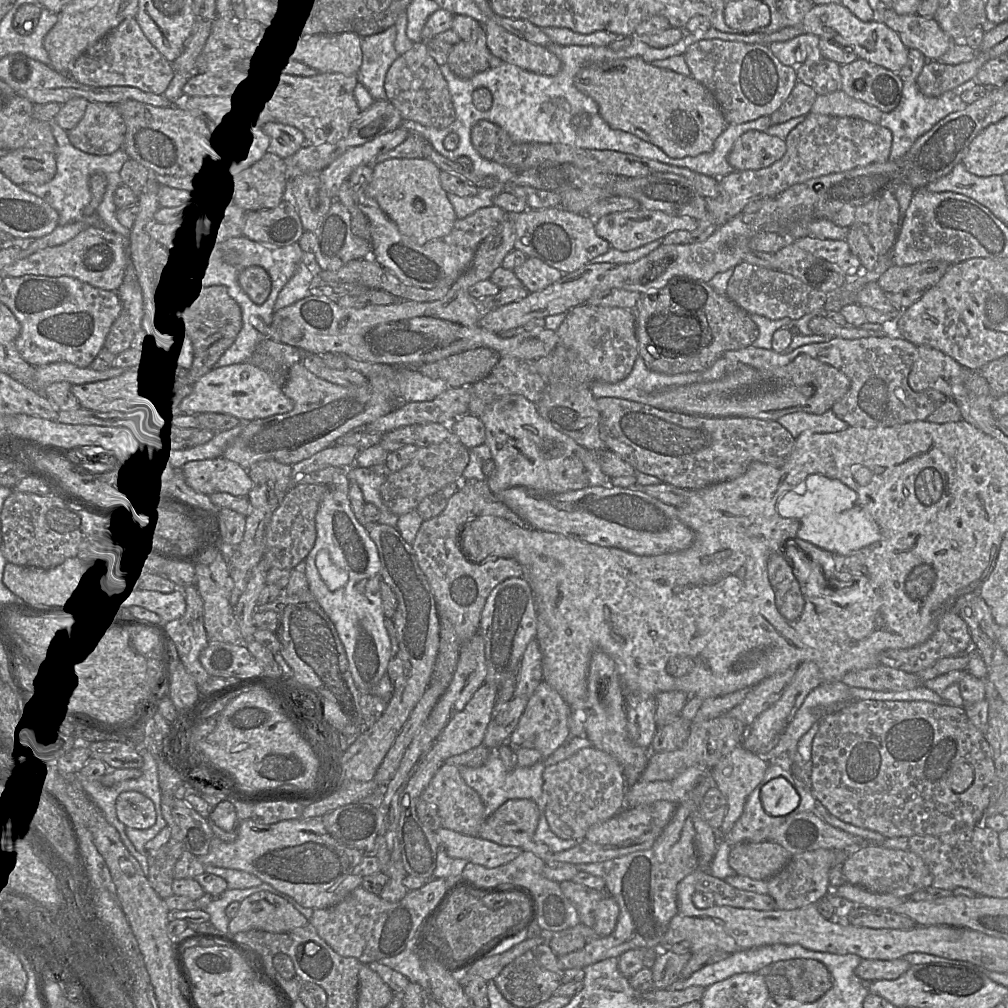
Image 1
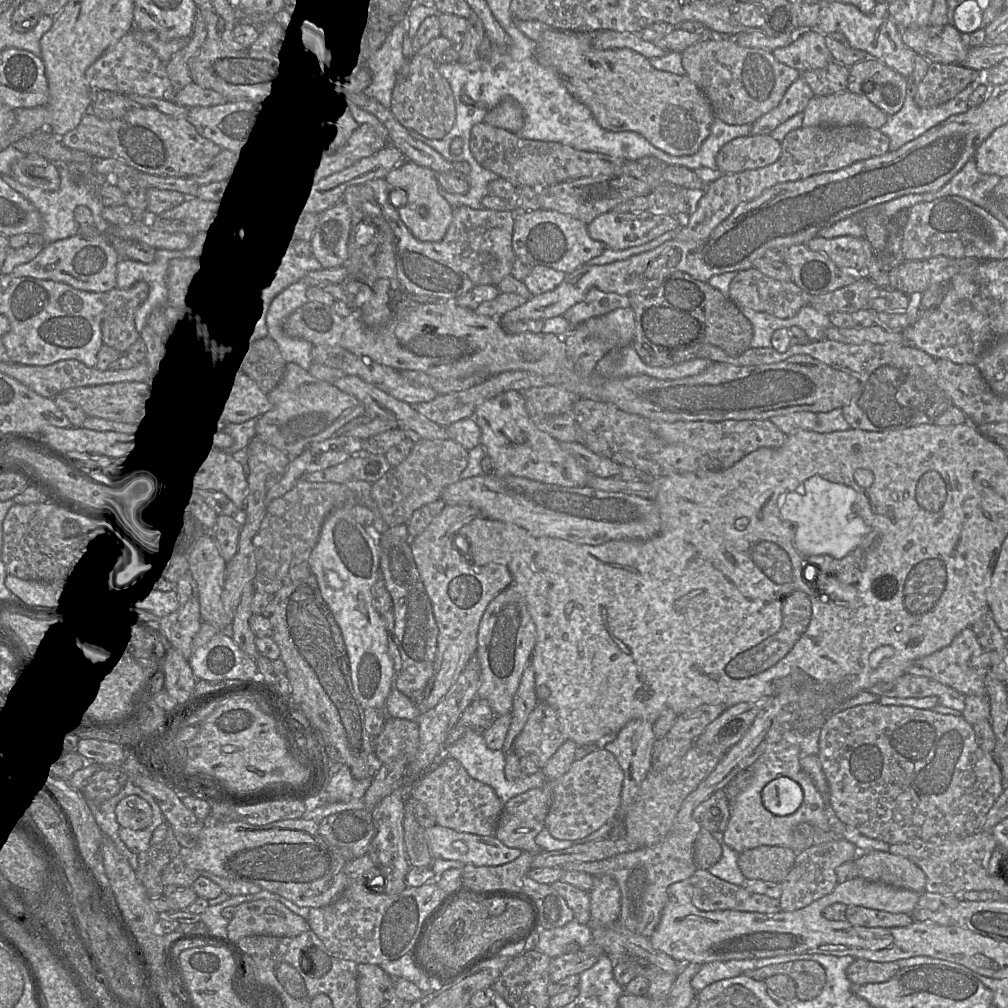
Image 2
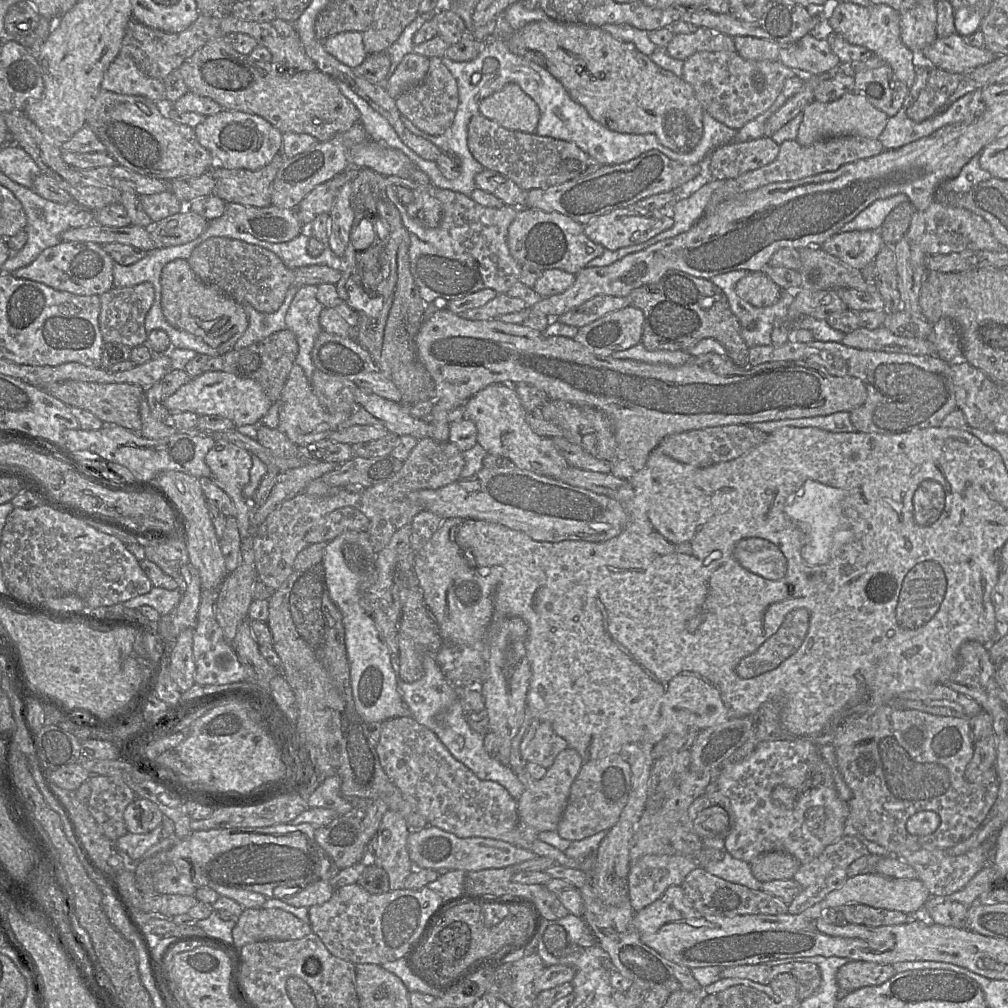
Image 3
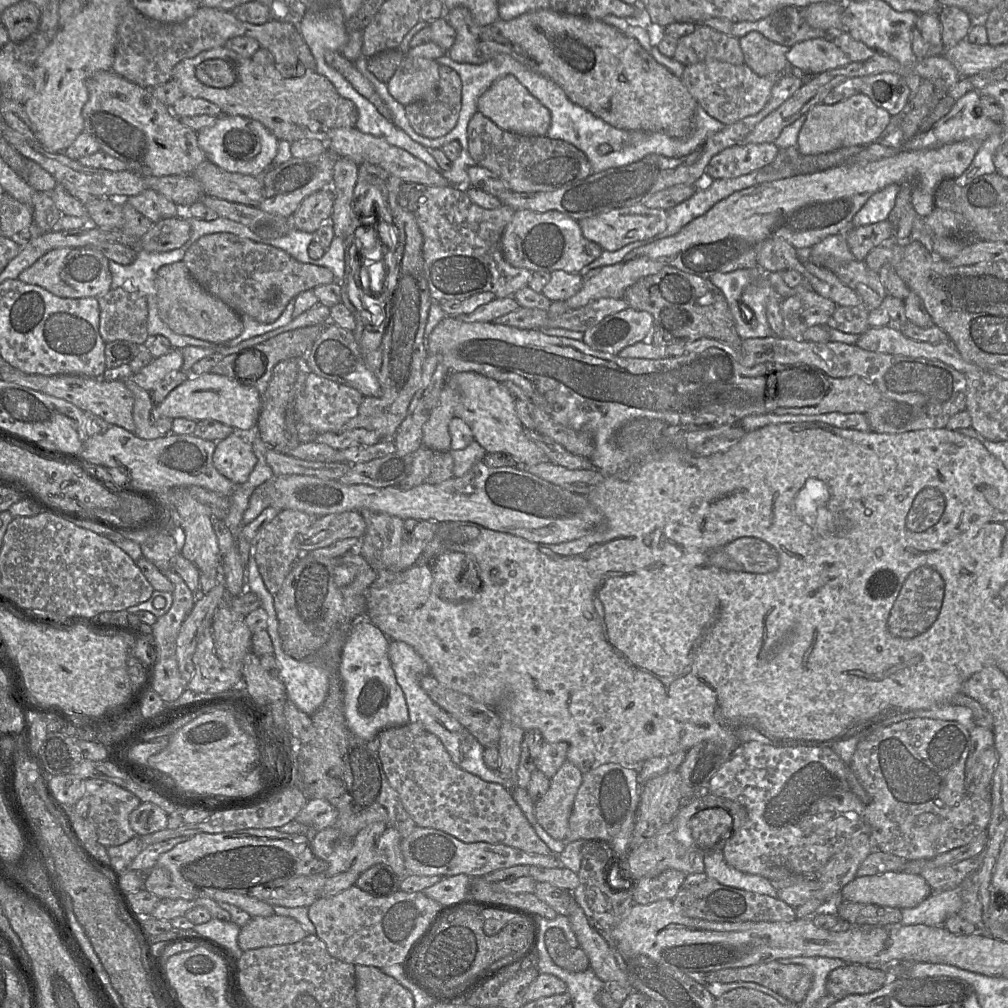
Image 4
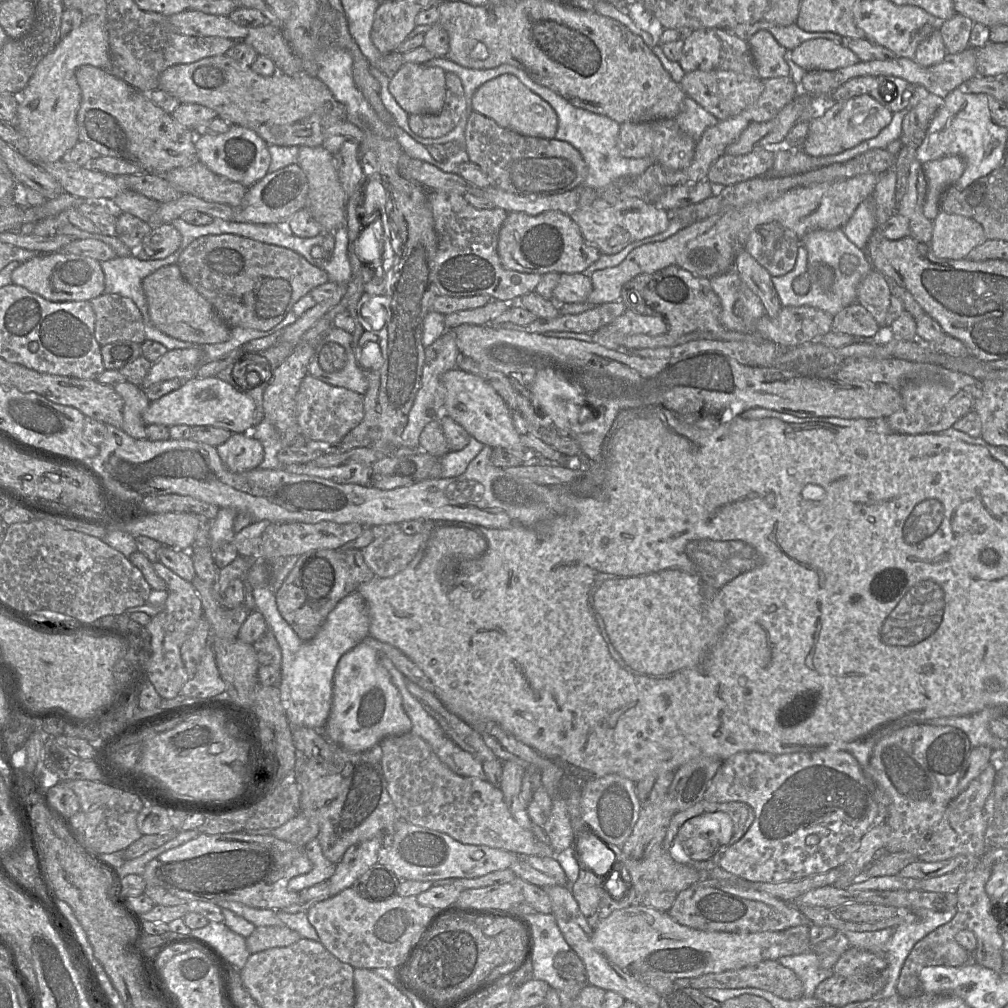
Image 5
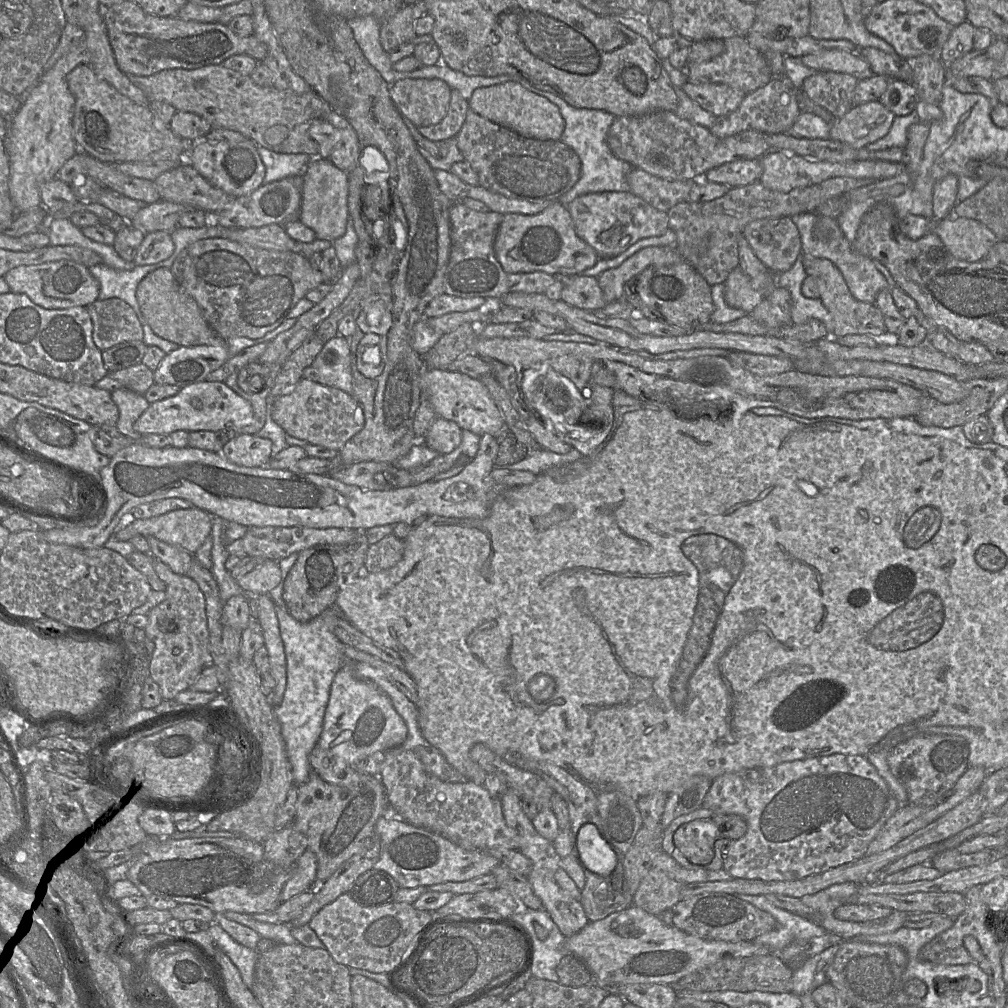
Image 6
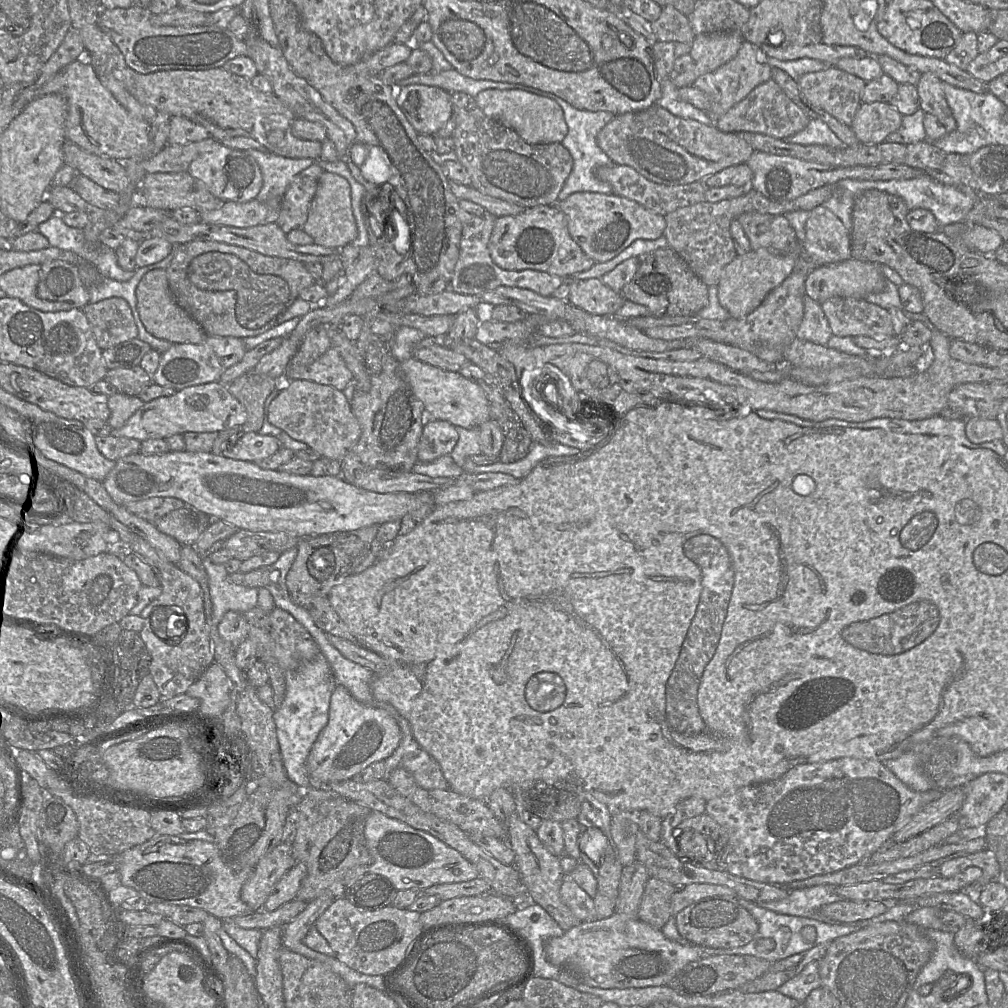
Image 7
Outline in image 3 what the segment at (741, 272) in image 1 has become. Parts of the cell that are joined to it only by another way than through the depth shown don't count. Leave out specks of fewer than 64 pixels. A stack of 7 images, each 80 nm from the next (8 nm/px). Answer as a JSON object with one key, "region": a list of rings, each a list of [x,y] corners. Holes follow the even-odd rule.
{"region":[[[750,271],[736,284],[736,293],[755,307],[775,304],[781,297],[782,289],[763,271]]]}

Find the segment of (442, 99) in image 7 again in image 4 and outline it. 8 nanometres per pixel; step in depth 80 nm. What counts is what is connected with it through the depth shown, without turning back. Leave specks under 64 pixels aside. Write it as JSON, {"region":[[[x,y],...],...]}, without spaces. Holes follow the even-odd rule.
{"region":[[[406,56],[387,82],[391,96],[403,106],[423,101],[434,102],[438,94],[439,64],[435,60]]]}

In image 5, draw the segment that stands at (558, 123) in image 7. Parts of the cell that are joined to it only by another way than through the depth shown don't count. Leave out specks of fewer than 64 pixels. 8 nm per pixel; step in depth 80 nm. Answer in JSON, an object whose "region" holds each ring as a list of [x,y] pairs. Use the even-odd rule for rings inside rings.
{"region":[[[501,75],[481,85],[473,94],[472,109],[474,112],[491,118],[499,126],[520,135],[544,139],[555,138],[558,127],[555,110],[514,75]]]}

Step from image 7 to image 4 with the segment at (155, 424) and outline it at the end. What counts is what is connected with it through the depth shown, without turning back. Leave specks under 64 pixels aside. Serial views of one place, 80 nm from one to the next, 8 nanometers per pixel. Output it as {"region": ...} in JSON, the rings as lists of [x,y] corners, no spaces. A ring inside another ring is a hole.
{"region":[[[212,372],[199,376],[188,374],[186,381],[172,390],[162,402],[153,405],[152,423],[159,417],[188,418],[194,421],[212,419],[232,427],[238,433],[246,433],[257,424],[260,409],[261,397],[254,386],[243,385]]]}

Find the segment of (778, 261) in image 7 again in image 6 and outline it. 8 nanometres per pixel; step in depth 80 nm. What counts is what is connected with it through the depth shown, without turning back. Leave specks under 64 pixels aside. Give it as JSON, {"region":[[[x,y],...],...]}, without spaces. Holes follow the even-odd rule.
{"region":[[[739,266],[730,272],[724,286],[726,303],[747,315],[763,300],[763,295],[753,288],[750,277]]]}

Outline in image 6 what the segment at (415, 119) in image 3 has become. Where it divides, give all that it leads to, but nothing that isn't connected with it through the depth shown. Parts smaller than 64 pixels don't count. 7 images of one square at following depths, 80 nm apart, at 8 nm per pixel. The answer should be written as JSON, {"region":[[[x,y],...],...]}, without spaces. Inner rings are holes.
{"region":[[[451,89],[451,99],[446,116],[436,125],[418,127],[418,132],[434,142],[456,137],[469,109],[469,102],[464,99],[458,90]]]}

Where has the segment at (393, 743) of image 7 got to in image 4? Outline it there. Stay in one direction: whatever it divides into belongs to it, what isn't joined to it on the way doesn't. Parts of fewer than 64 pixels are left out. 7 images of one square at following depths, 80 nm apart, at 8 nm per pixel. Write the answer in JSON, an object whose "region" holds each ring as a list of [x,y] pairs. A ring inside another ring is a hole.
{"region":[[[366,617],[350,627],[342,647],[339,674],[344,685],[344,714],[348,728],[358,737],[370,741],[382,730],[410,722],[405,695],[397,683],[389,656],[390,640]]]}

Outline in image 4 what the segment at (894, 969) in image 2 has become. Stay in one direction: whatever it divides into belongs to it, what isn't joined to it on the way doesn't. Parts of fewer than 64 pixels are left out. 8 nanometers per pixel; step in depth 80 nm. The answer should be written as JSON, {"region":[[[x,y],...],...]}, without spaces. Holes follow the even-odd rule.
{"region":[[[845,963],[828,975],[826,989],[829,995],[842,999],[852,994],[869,994],[888,981],[888,970],[883,967]]]}

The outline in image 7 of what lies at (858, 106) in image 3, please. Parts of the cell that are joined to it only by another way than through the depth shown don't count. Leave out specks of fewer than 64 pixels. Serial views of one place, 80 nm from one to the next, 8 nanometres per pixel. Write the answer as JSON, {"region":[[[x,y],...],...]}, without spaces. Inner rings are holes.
{"region":[[[861,103],[850,126],[859,144],[876,145],[897,131],[902,115],[889,103]]]}

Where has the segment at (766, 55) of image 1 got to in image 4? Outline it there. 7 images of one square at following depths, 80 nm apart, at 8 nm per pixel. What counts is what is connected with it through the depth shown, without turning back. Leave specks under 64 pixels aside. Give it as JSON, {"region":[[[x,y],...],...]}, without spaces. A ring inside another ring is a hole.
{"region":[[[707,60],[685,66],[682,82],[705,111],[715,119],[730,125],[761,111],[767,104],[779,76],[759,76],[745,63],[734,65]]]}

